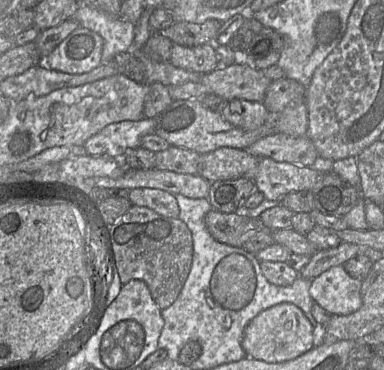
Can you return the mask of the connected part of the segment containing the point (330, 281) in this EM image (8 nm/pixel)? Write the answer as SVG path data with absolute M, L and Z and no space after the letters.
M338 265L312 279L309 292L314 302L330 315L349 315L356 312L362 305L361 286L361 280L351 277L343 265Z

